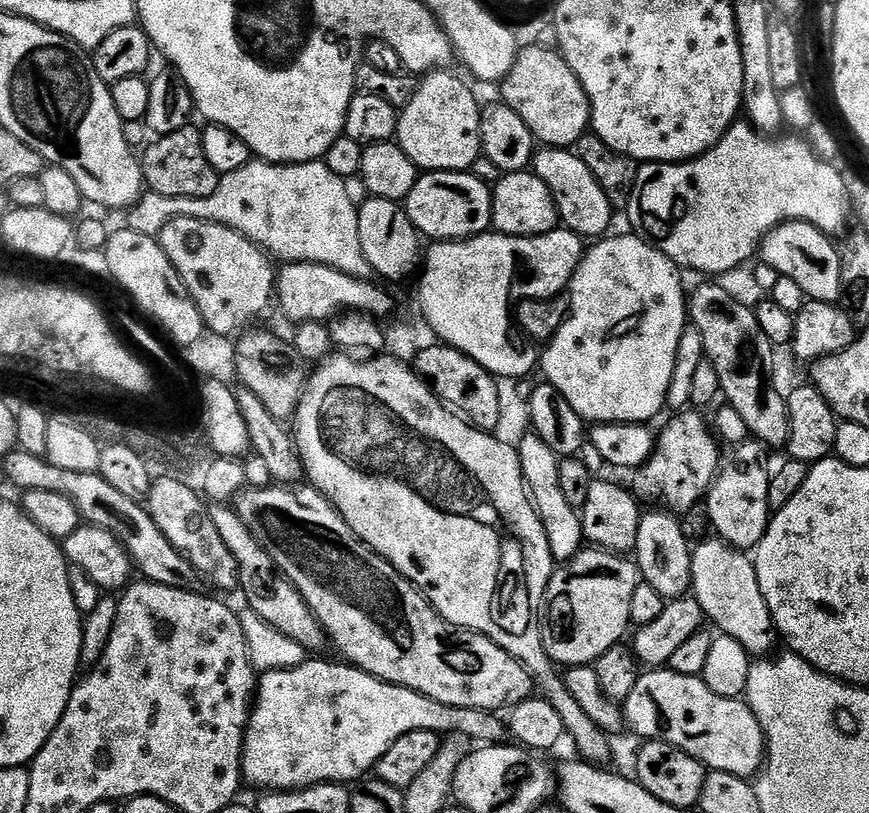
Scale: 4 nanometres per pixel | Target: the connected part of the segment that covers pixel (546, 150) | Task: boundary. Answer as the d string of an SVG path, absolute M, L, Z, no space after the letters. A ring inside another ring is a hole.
M541 147L534 157L534 171L546 182L560 212L563 227L581 238L600 238L609 231L614 209L608 195L598 186L598 178L590 174L590 166L578 158L575 151L566 148Z

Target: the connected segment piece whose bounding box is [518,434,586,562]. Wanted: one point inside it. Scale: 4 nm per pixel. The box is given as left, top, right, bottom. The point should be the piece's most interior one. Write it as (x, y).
(564, 526)

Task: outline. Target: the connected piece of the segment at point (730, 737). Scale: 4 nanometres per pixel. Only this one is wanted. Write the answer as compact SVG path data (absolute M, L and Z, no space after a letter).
M654 670L654 722L658 740L690 738L690 755L699 764L703 764L705 769L752 778L761 771L765 763L764 731L758 718L753 714L752 707L743 699L731 700L714 694L714 690L710 690L710 686L706 686L701 677L683 676L671 670Z

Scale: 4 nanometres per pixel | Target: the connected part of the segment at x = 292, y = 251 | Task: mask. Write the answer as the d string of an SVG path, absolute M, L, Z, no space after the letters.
M259 158L242 166L234 174L236 180L236 231L254 244L259 244L269 257L280 262L325 264L357 280L373 275L366 254L362 254L362 238L358 234L358 204L350 198L345 177L334 174L323 159L308 164L269 164Z

